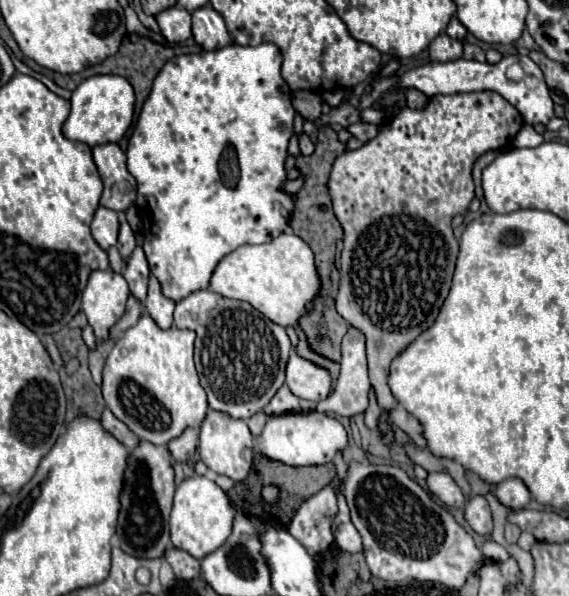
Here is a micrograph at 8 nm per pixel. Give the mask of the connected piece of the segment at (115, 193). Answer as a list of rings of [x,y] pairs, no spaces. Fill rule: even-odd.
[[[99,144],[99,146],[93,146],[93,160],[97,164],[97,170],[105,186],[101,196],[101,206],[117,212],[125,212],[135,202],[135,188],[137,188],[135,178],[127,172],[127,166],[125,166],[125,152],[117,144]]]

